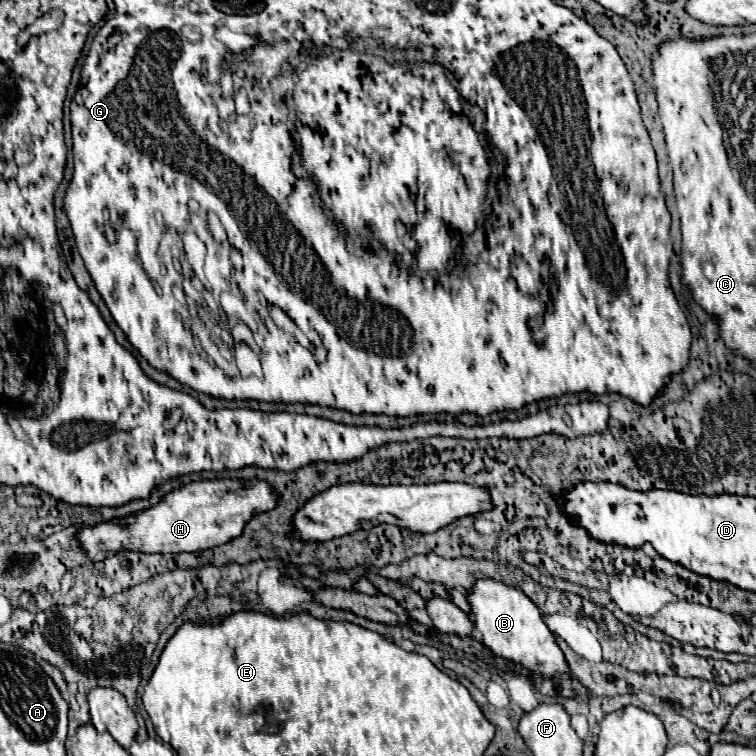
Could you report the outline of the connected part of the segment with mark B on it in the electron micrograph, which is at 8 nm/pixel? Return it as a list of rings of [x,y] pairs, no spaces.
[[[480,578],[468,590],[466,600],[474,620],[474,634],[492,654],[522,664],[546,678],[552,678],[558,672],[568,672],[568,664],[554,640],[554,634],[544,624],[538,606],[520,588],[492,578]]]

